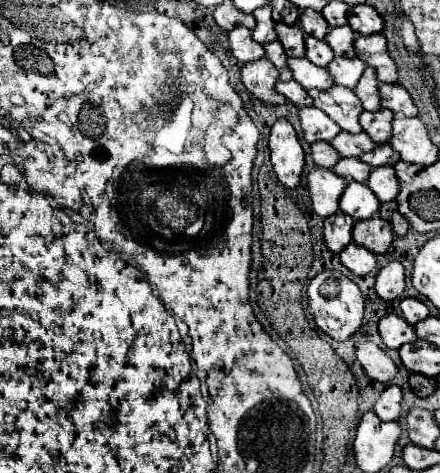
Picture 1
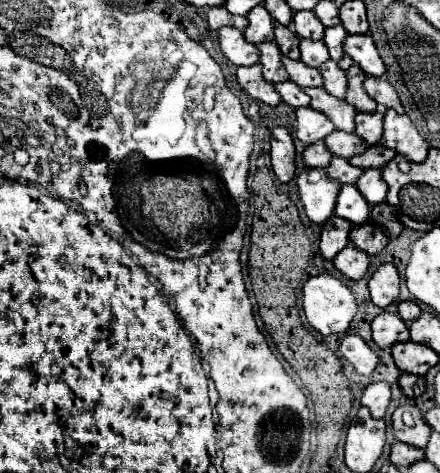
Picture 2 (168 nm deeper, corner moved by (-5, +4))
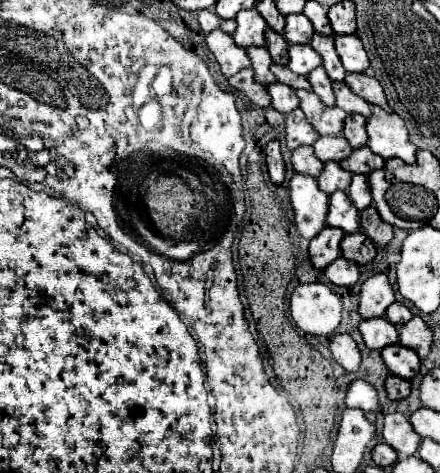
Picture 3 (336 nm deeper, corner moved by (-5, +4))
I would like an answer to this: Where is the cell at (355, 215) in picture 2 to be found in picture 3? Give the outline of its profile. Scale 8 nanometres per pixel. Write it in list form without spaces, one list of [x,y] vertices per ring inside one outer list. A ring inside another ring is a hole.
[[[332,193],[328,201],[326,225],[342,229],[344,233],[356,233],[360,229],[358,209],[354,209],[352,201],[348,201],[348,193]]]

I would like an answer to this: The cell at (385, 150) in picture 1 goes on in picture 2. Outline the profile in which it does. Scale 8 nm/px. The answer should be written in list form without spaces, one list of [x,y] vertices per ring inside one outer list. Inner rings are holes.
[[[370,145],[368,151],[352,157],[350,163],[356,165],[356,167],[362,167],[362,169],[370,169],[370,167],[382,169],[394,157],[396,157],[396,153],[392,149],[388,149],[388,147],[384,147],[384,145]]]

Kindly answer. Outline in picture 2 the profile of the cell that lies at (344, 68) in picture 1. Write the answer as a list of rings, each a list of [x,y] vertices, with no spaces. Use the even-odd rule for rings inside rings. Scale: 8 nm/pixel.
[[[326,61],[324,65],[320,65],[320,73],[324,77],[324,89],[328,93],[332,93],[334,97],[344,99],[344,93],[348,91],[348,75],[344,69],[338,67],[336,61]]]

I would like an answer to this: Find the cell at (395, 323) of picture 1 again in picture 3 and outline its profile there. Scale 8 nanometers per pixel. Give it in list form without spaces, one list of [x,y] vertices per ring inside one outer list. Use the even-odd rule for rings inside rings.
[[[384,317],[360,321],[358,331],[360,331],[366,347],[370,347],[370,349],[384,349],[398,341],[398,329]]]

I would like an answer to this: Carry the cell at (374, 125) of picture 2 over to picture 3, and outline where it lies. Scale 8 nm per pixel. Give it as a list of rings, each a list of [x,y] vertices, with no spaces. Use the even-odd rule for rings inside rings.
[[[352,113],[352,115],[346,115],[344,119],[344,129],[342,129],[342,135],[346,137],[346,141],[358,149],[358,147],[364,147],[364,141],[368,139],[366,133],[364,133],[364,117]]]

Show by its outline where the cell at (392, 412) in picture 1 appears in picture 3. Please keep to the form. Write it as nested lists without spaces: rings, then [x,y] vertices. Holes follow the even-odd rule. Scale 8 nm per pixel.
[[[356,379],[348,385],[344,405],[354,407],[354,409],[362,409],[366,419],[374,423],[376,421],[376,411],[378,411],[378,393],[366,381]]]

